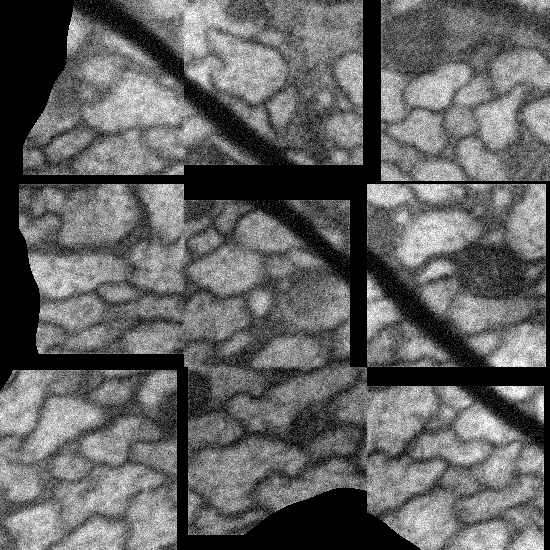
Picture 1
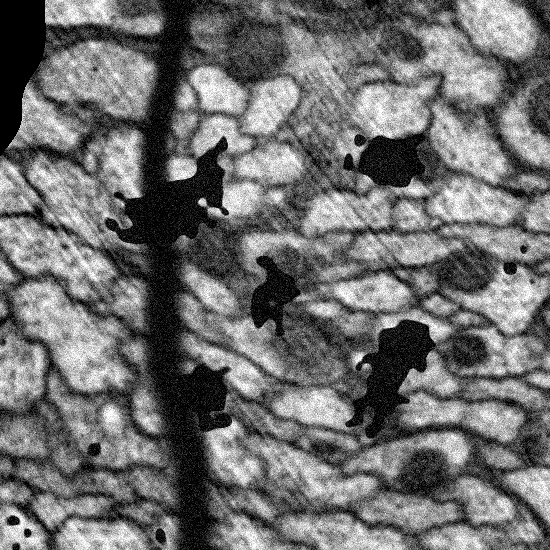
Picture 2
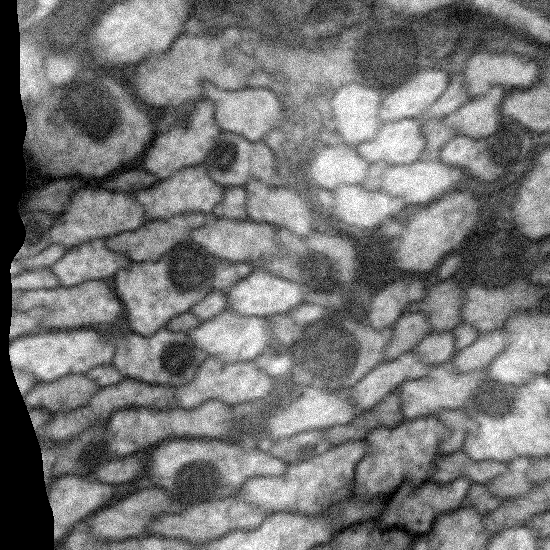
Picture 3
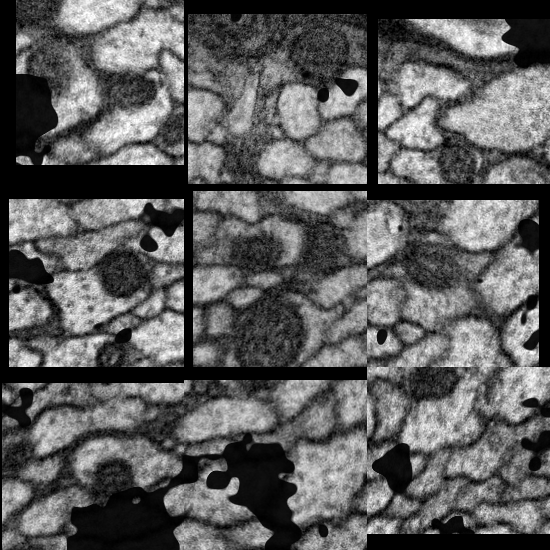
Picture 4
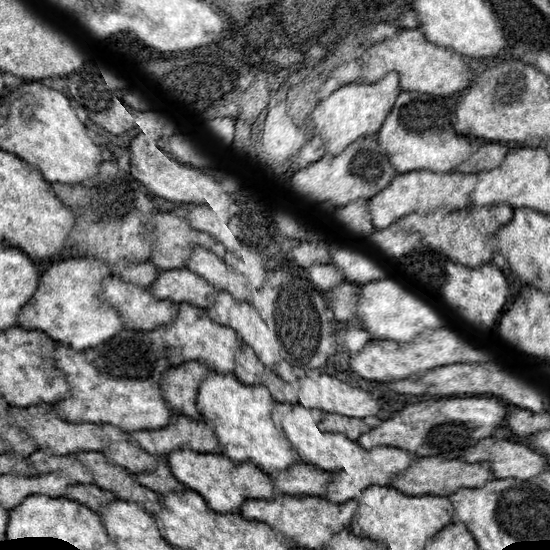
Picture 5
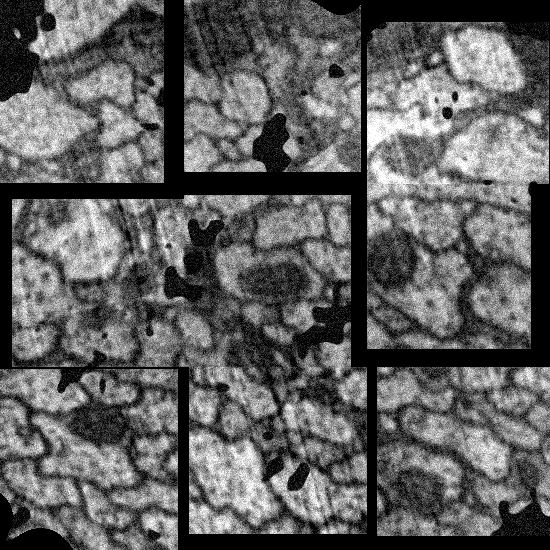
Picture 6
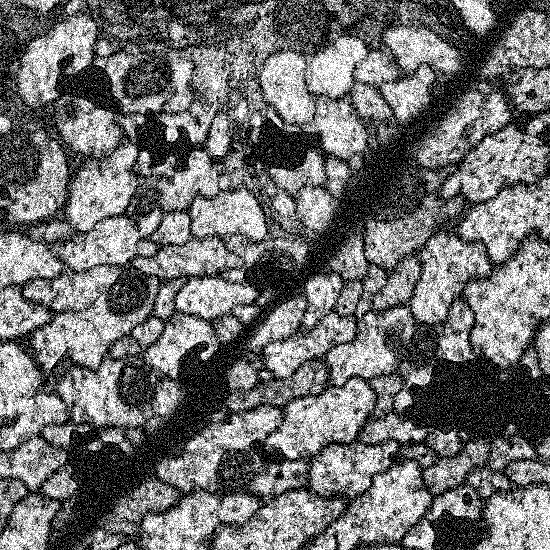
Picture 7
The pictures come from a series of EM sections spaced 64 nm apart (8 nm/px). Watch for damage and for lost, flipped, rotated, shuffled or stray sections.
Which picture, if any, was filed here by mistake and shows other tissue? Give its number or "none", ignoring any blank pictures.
none

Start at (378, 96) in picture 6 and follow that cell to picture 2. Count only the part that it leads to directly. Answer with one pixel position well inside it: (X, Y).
(371, 73)

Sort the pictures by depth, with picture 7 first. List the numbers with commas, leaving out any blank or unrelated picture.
7, 1, 2, 3, 4, 5, 6

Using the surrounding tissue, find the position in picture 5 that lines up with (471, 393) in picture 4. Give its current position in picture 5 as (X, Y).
(71, 377)

